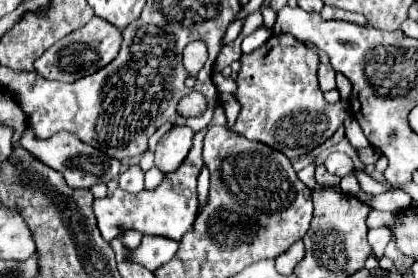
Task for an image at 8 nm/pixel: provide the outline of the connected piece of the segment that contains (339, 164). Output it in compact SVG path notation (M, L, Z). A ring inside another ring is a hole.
M340 154L338 158L334 158L334 162L326 160L326 168L330 174L336 174L340 178L344 178L349 171L354 169L354 163L346 154Z

